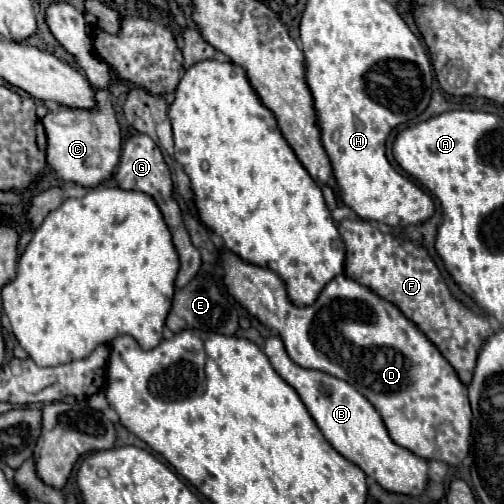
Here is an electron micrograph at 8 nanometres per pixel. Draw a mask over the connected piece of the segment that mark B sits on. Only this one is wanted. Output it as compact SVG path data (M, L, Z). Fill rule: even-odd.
M276 335L266 341L264 353L268 355L278 375L296 389L302 403L310 411L312 419L320 427L322 435L340 455L344 455L354 465L358 465L368 477L374 477L380 483L380 487L388 493L402 493L402 495L418 497L426 491L428 461L392 441L380 413L360 391L356 391L348 381L338 379L330 373L316 371L316 369L304 369L296 365L288 357L284 343Z

